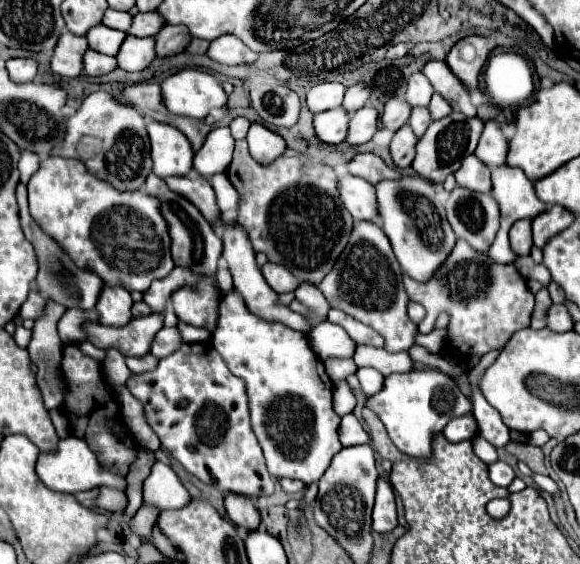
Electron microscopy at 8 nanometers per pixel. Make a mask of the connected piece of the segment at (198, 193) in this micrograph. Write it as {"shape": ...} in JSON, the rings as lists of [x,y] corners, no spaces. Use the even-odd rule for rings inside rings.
{"shape":[[[197,173],[183,175],[183,177],[167,177],[165,179],[167,187],[177,191],[179,195],[183,195],[185,199],[189,199],[199,211],[207,209],[207,219],[209,223],[215,221],[215,213],[217,213],[217,203],[215,203],[215,191],[211,187],[211,183]]]}

